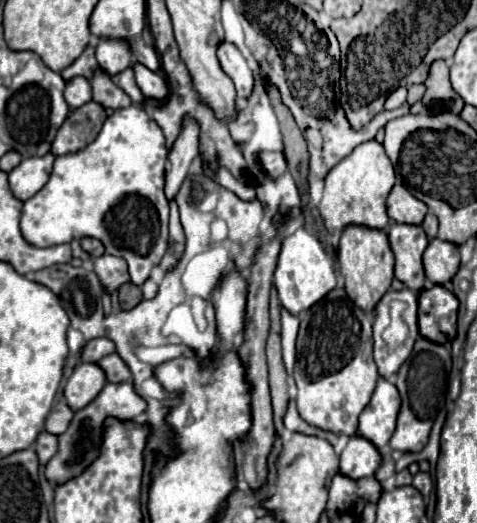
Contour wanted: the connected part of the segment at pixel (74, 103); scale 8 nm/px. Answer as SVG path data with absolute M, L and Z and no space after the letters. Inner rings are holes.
M73 77L65 87L65 101L69 107L81 107L91 101L91 83L85 77Z

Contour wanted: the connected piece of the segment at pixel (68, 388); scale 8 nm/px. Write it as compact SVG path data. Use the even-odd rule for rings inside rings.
M81 363L73 369L71 377L65 381L65 399L73 411L87 407L107 383L105 371L97 363Z

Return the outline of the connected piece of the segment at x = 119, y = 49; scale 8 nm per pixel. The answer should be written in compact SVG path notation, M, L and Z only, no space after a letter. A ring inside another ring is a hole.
M101 39L95 51L97 51L99 67L111 77L125 71L131 65L131 51L129 51L127 41L115 41L115 39L103 41Z

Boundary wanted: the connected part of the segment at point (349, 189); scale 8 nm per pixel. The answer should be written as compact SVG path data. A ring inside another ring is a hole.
M375 139L357 145L353 153L345 157L339 165L335 165L331 173L325 177L323 201L319 205L319 211L327 231L329 233L343 231L349 225L363 225L385 231L389 225L385 201L393 185L395 185L395 171L389 157L385 155L383 145L379 145Z

